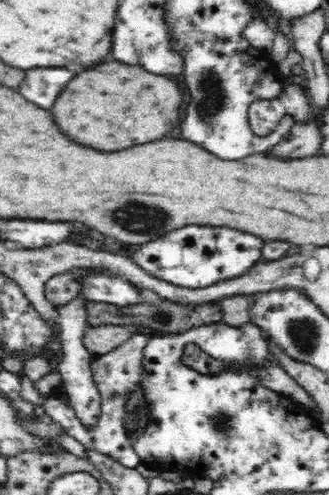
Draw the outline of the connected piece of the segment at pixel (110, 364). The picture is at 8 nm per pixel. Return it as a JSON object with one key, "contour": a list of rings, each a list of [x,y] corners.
{"contour":[[[136,332],[130,336],[119,348],[115,348],[113,352],[109,352],[103,356],[99,355],[95,360],[91,360],[90,370],[94,377],[94,384],[99,390],[101,401],[101,416],[99,416],[99,424],[90,430],[84,426],[75,415],[75,412],[66,406],[63,401],[55,399],[50,395],[40,394],[34,382],[30,381],[26,376],[21,374],[22,385],[19,396],[34,405],[39,412],[45,413],[55,423],[60,424],[67,434],[78,440],[86,449],[94,448],[99,452],[111,455],[115,460],[119,460],[129,468],[136,467],[140,463],[139,455],[134,451],[133,445],[129,440],[129,436],[125,431],[125,420],[129,414],[130,399],[137,390],[139,390],[142,380],[142,349],[145,349],[148,340],[148,333]]]}

